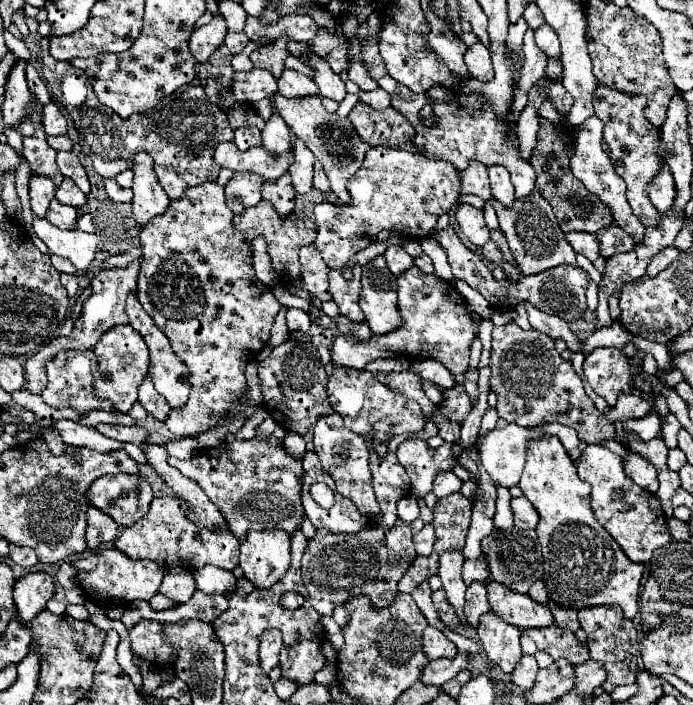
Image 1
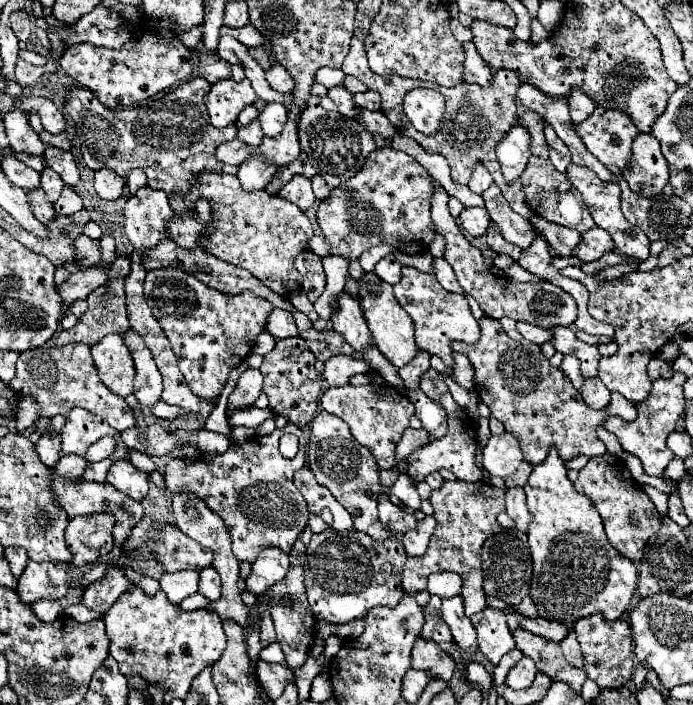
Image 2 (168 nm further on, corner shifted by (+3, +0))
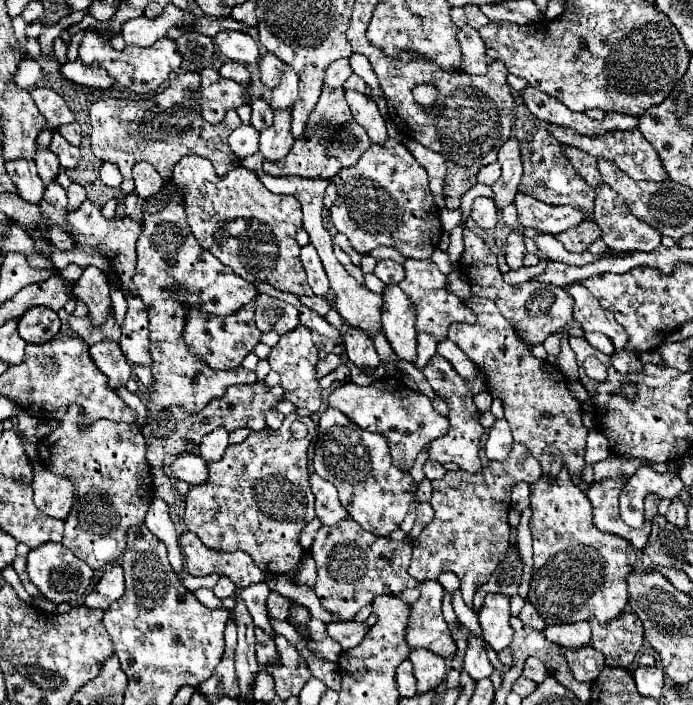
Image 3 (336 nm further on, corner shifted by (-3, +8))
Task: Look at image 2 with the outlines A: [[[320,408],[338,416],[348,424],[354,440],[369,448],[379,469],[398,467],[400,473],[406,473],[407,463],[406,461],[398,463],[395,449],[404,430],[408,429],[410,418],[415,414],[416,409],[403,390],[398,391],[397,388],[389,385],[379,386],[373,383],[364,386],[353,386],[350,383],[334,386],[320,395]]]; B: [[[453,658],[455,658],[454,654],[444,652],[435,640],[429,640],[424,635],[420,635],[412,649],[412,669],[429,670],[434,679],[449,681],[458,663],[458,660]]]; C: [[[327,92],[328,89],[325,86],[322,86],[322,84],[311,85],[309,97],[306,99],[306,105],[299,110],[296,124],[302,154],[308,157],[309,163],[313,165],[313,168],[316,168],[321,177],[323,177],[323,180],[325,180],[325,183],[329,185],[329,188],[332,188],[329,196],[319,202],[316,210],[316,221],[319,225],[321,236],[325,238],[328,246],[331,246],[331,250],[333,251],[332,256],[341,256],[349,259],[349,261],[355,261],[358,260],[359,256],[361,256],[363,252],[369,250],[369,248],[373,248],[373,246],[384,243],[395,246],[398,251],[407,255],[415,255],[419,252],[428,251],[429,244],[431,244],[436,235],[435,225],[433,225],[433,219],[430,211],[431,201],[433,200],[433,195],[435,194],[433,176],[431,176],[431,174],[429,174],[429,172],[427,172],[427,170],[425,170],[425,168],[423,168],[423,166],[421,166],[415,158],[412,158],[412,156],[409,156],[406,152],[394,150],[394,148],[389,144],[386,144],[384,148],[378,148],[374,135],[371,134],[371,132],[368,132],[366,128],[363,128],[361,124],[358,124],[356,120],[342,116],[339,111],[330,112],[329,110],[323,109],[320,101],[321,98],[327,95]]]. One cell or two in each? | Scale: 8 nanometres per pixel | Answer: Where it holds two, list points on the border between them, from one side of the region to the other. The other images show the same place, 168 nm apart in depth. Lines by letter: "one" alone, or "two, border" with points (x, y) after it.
A: one
B: one
C: two, border (378, 149), (375, 149), (364, 160), (361, 167), (352, 176), (332, 189)

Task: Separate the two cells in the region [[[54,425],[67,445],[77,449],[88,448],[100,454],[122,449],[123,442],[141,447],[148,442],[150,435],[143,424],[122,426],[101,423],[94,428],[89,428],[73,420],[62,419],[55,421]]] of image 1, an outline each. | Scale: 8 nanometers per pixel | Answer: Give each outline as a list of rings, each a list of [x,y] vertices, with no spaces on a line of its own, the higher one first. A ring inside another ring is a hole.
[[[70,419],[55,421],[55,428],[62,435],[64,443],[72,447],[88,448],[100,454],[122,449],[123,443],[100,434],[96,428],[83,426]]]
[[[101,423],[95,428],[100,432],[100,434],[103,434],[103,436],[106,436],[107,438],[111,438],[122,443],[132,443],[139,447],[148,442],[148,436],[150,435],[150,432],[144,428],[143,424],[122,426],[120,424]]]

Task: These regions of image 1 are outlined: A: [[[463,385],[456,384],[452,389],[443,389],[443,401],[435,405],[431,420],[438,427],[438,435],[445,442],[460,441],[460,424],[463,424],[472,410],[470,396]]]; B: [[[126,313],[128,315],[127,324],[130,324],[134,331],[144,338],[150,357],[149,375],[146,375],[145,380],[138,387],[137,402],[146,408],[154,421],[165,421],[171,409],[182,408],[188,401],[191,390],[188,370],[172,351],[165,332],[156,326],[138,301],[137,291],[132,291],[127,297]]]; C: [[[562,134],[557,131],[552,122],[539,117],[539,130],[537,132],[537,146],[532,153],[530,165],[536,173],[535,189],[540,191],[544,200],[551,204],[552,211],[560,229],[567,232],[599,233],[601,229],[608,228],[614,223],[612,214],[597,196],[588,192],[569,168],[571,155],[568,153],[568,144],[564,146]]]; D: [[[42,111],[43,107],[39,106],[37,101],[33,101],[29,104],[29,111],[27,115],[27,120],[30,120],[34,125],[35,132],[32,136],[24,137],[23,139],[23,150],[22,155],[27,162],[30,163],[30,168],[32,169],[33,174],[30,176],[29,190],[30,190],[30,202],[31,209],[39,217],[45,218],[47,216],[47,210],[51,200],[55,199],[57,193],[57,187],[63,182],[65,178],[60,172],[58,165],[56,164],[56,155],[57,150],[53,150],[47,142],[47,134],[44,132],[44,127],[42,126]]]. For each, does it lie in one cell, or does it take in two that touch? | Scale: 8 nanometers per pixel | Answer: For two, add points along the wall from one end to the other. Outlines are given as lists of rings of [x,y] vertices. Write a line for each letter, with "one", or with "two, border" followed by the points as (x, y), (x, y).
A: two, border (439, 405), (440, 410), (459, 425)
B: two, border (149, 375), (155, 390), (165, 400), (170, 409)
C: one
D: two, border (33, 173), (47, 175), (57, 186)

